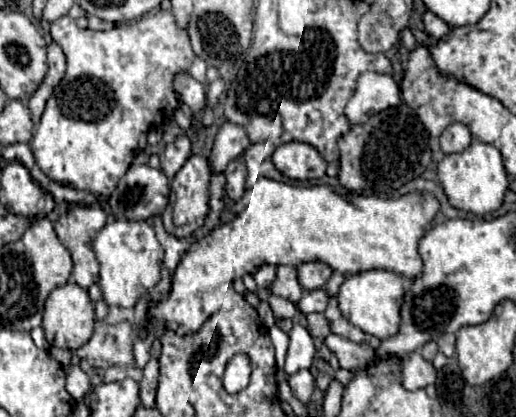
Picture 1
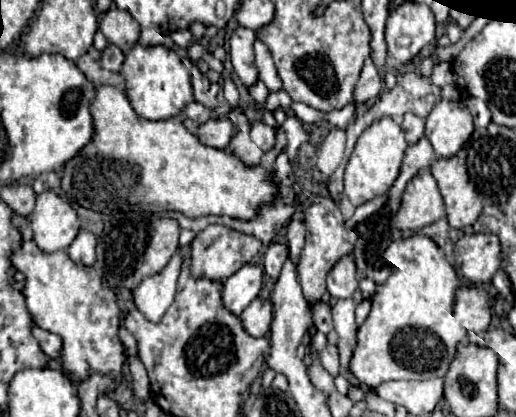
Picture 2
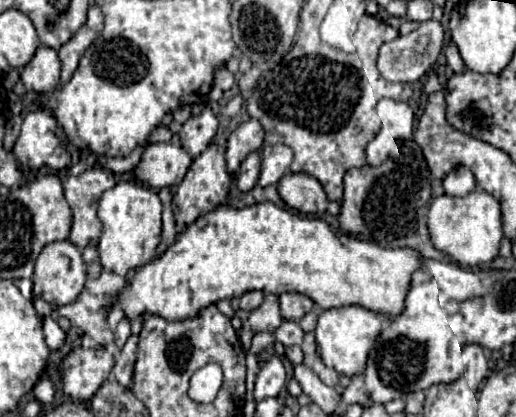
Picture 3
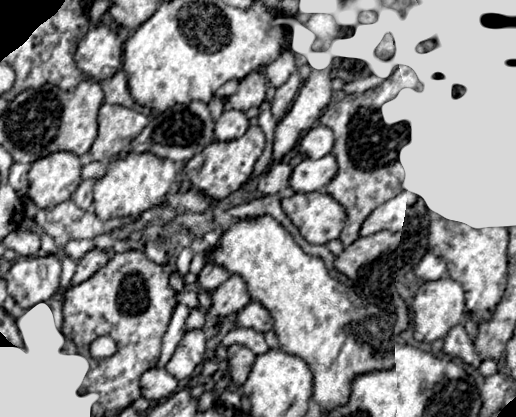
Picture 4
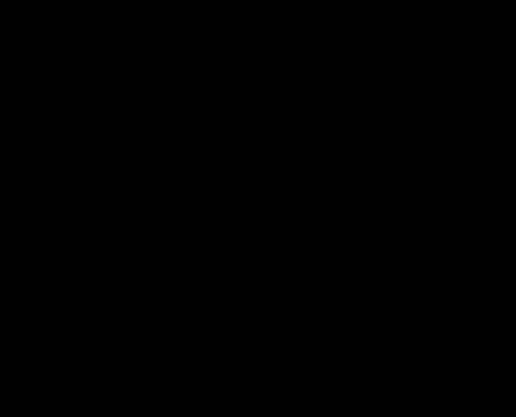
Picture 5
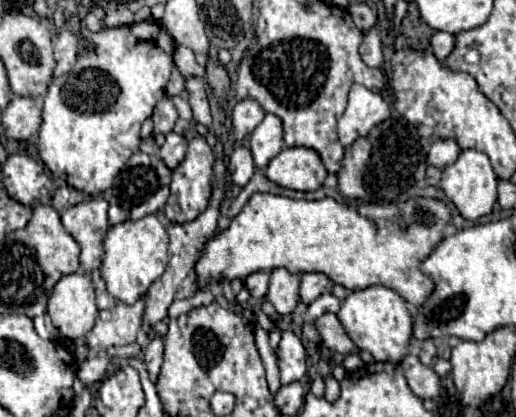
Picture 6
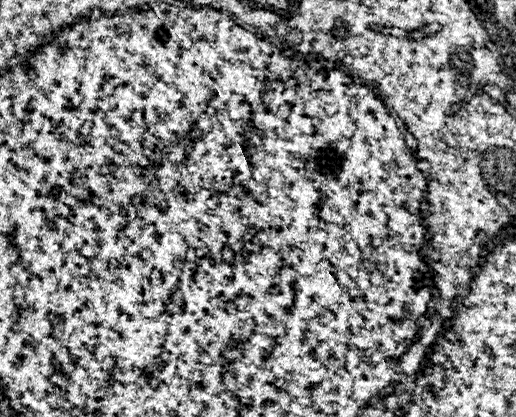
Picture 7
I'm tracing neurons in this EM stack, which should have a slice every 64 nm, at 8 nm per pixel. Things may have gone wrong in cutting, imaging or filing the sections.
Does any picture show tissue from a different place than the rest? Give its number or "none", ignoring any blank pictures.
7

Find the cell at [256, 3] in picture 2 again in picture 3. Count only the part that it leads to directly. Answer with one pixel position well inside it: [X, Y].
[268, 412]

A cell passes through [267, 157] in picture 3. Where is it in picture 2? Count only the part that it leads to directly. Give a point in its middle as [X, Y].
[239, 289]

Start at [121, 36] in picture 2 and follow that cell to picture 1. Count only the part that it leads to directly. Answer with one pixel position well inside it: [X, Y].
[417, 373]

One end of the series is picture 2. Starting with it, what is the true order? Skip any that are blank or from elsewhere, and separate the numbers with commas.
2, 4, 6, 1, 3

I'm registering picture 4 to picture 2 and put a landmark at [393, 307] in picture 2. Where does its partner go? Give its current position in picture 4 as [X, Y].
[200, 76]

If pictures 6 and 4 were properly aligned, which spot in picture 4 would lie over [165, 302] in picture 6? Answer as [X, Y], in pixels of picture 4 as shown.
[128, 234]

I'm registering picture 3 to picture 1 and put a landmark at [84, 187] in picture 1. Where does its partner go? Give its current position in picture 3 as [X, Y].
[100, 150]

